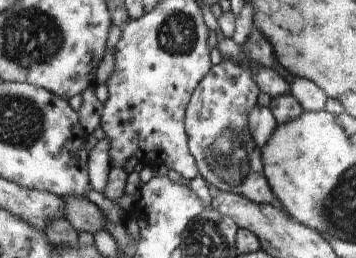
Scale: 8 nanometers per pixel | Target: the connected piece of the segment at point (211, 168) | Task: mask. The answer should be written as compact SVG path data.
M222 59L194 90L190 98L189 108L186 109L185 123L188 136L190 153L197 160L199 174L208 182L209 185L225 190L243 190L243 196L254 203L263 203L283 208L277 195L272 190L270 183L267 182L264 164L262 162L262 151L259 150L257 143L250 133L249 116L257 104L259 90L255 84L252 68L249 65Z

